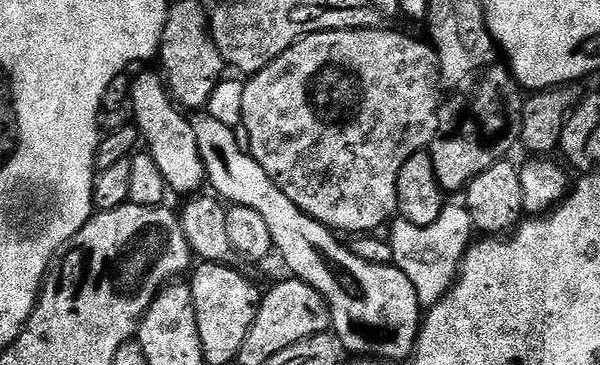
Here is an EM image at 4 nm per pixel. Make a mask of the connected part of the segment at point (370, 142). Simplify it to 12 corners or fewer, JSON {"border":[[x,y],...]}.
{"border":[[318,32],[244,83],[251,156],[371,234],[439,129],[439,59]]}

